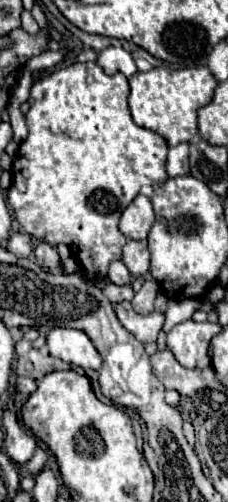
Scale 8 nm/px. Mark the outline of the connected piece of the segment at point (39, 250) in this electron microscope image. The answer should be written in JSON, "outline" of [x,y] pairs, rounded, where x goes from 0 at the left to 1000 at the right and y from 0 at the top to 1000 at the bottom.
{"outline":[[[162,482],[145,494],[145,506],[162,514],[162,522],[197,534],[197,538],[241,538],[259,530],[259,506],[241,494],[224,494],[206,482]]]}

